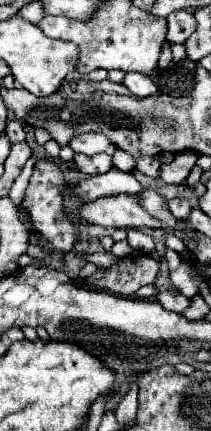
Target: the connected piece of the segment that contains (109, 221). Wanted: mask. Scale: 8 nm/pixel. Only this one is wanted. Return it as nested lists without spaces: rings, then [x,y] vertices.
[[[110,195],[78,209],[78,215],[86,223],[112,227],[112,229],[132,229],[132,227],[162,227],[154,217],[150,217],[140,205],[136,195]]]

